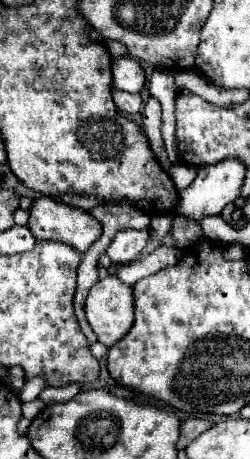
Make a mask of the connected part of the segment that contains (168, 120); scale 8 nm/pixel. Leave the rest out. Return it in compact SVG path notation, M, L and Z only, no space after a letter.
M160 68L154 70L150 78L150 94L162 104L162 134L166 140L166 152L172 164L178 164L178 154L176 154L176 136L174 136L174 74L164 72Z

